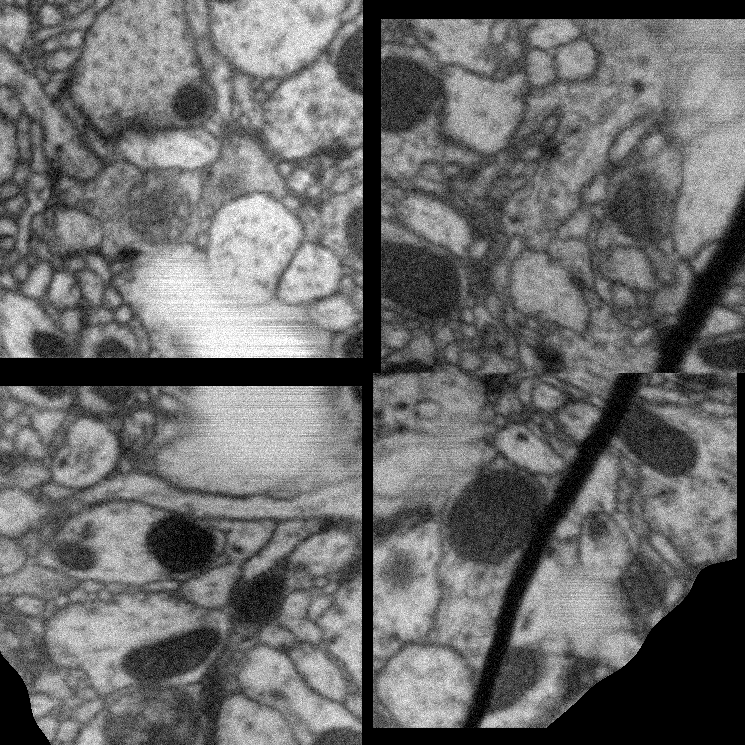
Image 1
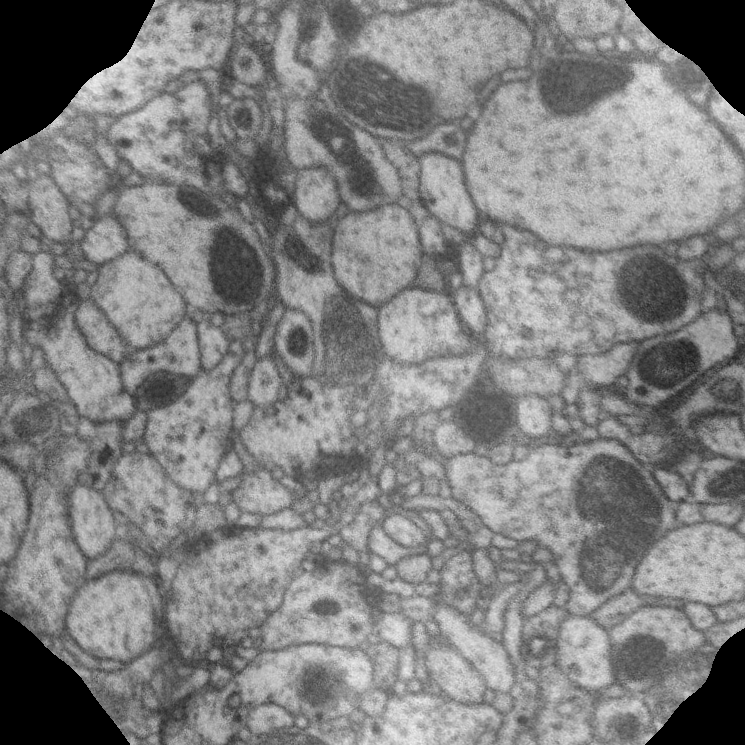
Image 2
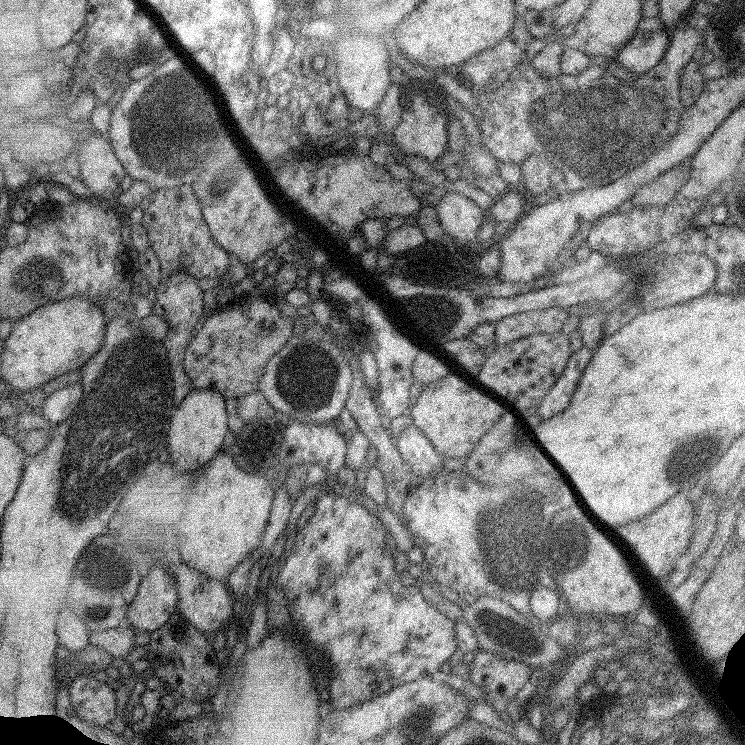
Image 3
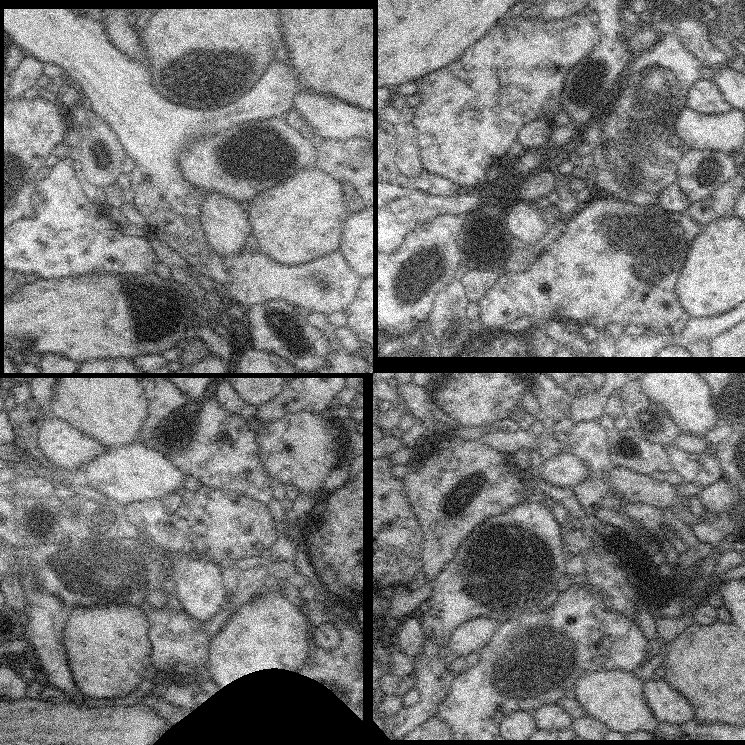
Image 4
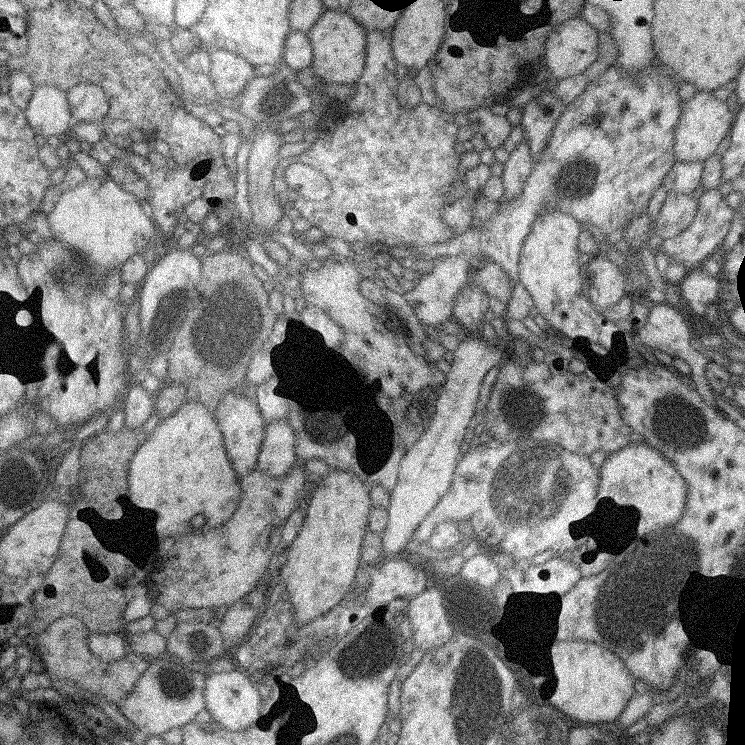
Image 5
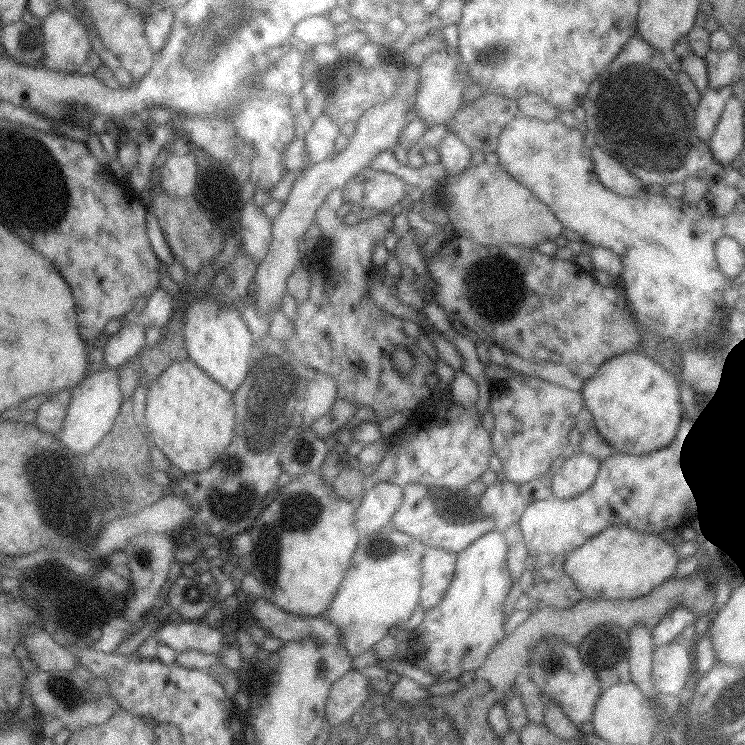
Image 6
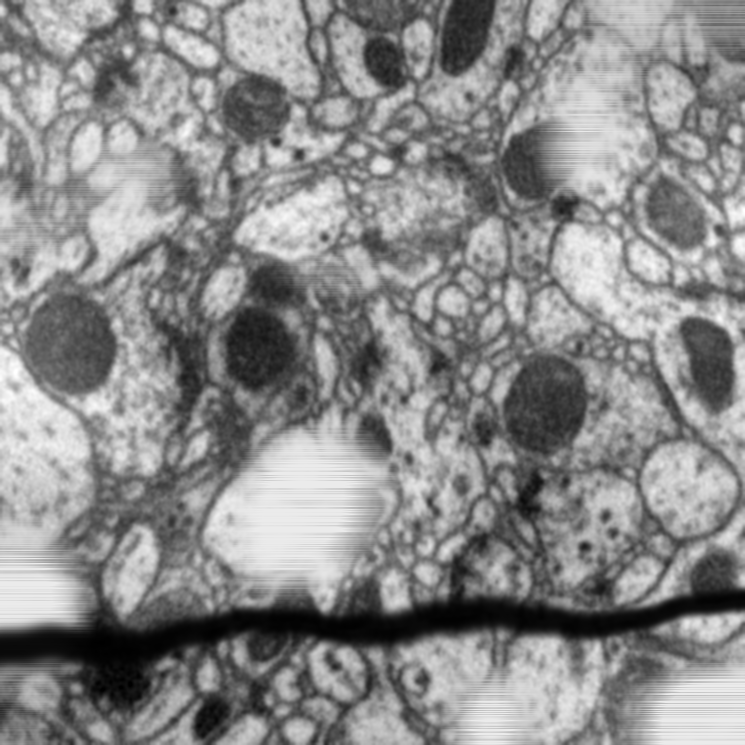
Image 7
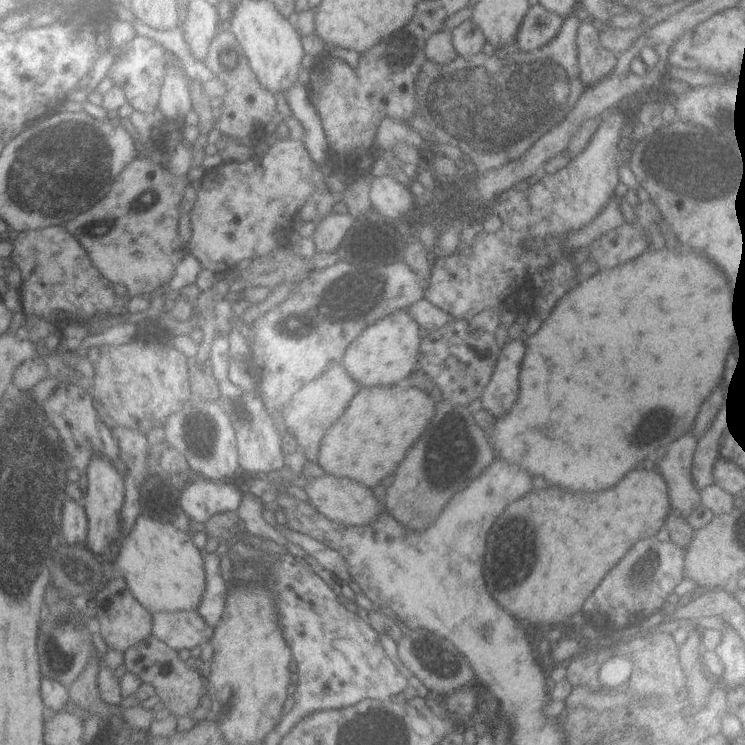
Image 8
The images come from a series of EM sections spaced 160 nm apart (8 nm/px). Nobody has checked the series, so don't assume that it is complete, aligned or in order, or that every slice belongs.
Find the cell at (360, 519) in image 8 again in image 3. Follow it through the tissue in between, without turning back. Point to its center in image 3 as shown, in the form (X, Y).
(418, 455)

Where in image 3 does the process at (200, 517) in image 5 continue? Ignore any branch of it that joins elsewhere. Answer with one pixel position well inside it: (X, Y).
(456, 410)

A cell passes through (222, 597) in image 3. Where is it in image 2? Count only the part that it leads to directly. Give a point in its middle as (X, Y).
(105, 239)

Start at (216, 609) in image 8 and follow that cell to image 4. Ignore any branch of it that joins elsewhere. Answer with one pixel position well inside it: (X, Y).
(164, 398)

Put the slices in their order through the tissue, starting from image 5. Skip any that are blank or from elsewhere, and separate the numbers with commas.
5, 1, 7, 6, 2, 4, 8, 3

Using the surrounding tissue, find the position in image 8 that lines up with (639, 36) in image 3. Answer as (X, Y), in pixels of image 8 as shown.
(522, 11)

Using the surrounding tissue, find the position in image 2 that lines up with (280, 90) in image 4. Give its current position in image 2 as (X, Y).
(424, 150)

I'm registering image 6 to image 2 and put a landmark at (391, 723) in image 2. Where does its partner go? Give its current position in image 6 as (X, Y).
(532, 72)

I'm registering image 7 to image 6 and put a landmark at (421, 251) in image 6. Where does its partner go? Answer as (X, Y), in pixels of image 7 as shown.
(483, 369)

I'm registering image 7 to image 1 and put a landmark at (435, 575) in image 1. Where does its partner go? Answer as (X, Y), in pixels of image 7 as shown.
(574, 468)

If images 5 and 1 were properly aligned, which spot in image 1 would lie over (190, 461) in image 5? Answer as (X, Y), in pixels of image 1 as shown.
(263, 237)

